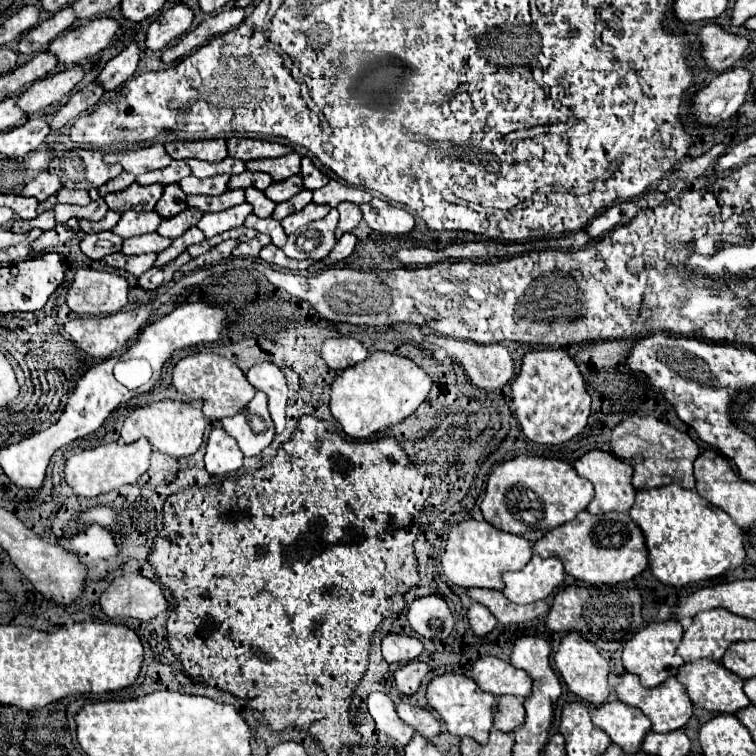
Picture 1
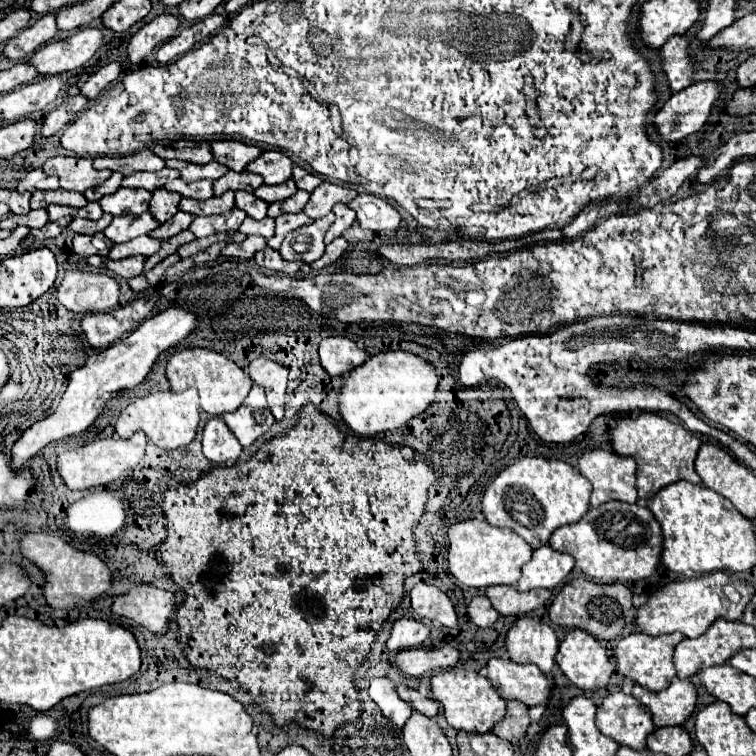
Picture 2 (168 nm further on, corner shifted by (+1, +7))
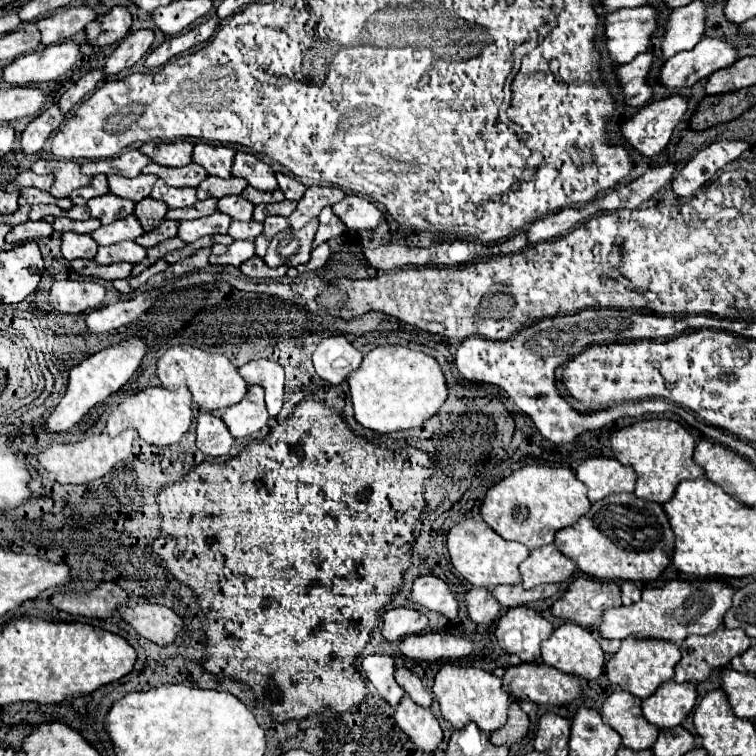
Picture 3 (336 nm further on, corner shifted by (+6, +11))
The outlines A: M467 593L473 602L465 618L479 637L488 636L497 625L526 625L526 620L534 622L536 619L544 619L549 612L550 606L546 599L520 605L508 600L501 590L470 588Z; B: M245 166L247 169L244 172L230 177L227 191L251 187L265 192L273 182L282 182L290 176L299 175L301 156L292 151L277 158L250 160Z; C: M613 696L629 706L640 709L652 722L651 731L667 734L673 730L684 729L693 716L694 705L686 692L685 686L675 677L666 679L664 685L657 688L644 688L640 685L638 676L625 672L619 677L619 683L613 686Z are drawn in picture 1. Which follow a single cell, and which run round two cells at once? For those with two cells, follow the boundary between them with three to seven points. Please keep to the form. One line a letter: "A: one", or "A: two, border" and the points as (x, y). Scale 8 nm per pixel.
A: two, border (473, 602), (482, 603), (497, 619), (499, 624)
B: two, border (246, 169), (249, 171), (263, 171), (273, 181)
C: one

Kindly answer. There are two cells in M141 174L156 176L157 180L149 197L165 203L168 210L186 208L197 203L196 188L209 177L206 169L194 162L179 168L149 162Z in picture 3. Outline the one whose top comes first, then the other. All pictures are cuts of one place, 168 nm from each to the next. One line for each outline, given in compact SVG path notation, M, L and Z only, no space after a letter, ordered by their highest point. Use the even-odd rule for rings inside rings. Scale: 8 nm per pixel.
M149 162L141 174L149 174L165 181L165 185L175 188L198 188L206 180L208 173L202 166L193 163L186 167L168 168Z
M157 178L156 183L152 186L149 197L162 201L166 208L186 208L198 202L196 188L175 188L165 185L165 181Z

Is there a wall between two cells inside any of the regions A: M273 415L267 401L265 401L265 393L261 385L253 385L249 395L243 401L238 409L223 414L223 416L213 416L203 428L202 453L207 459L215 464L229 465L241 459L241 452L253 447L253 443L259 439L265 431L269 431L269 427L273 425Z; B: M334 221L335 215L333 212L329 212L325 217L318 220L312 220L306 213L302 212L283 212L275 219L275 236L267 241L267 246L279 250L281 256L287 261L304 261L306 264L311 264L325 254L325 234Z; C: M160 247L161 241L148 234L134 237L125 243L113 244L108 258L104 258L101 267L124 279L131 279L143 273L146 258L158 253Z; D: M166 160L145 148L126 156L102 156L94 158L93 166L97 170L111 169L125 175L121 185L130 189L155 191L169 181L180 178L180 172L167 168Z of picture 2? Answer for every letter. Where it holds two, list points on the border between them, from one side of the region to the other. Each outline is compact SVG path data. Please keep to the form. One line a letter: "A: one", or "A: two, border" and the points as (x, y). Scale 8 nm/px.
A: two, border (222, 416), (221, 418), (226, 426), (246, 449)
B: two, border (312, 221), (292, 230), (284, 238), (279, 249)
C: two, border (108, 258), (118, 259), (131, 255), (142, 255), (145, 258)
D: two, border (165, 167), (155, 171), (133, 171), (125, 176)

